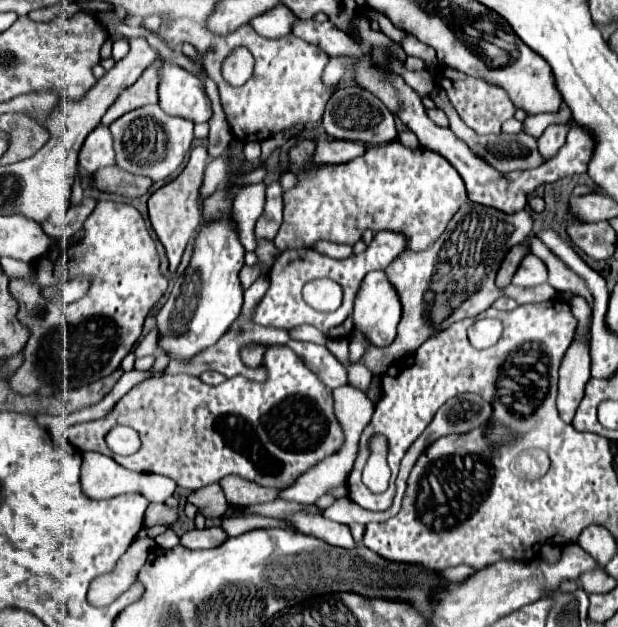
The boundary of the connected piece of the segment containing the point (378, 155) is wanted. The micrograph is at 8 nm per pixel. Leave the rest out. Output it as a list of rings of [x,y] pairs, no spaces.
[[[305,139],[305,141],[299,141],[295,147],[289,149],[289,171],[297,175],[297,185],[291,187],[289,191],[283,193],[283,225],[275,237],[275,245],[285,251],[285,249],[301,249],[301,247],[311,247],[315,241],[319,239],[325,239],[325,241],[333,241],[333,243],[345,243],[345,245],[351,245],[351,243],[357,243],[363,235],[365,229],[371,229],[373,233],[377,231],[395,231],[395,233],[401,233],[405,237],[405,249],[411,249],[411,251],[423,251],[427,249],[429,245],[433,245],[439,235],[445,231],[447,223],[451,221],[451,217],[457,213],[457,209],[469,201],[467,197],[467,191],[465,191],[465,185],[463,185],[463,179],[459,177],[459,173],[455,173],[455,169],[451,169],[451,163],[441,157],[439,153],[435,151],[429,151],[429,149],[407,149],[403,147],[399,141],[391,141],[391,143],[385,143],[385,145],[375,145],[375,147],[369,147],[367,153],[359,159],[353,159],[353,161],[347,161],[347,163],[339,163],[339,165],[317,165],[313,167],[311,159],[313,159],[313,153],[315,153],[315,141],[313,139]]]

